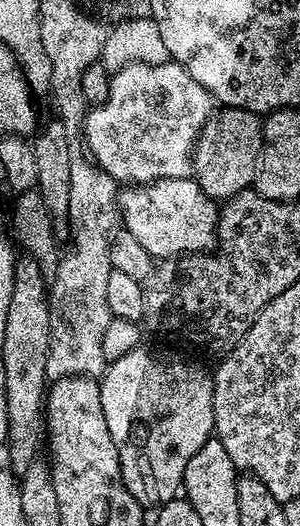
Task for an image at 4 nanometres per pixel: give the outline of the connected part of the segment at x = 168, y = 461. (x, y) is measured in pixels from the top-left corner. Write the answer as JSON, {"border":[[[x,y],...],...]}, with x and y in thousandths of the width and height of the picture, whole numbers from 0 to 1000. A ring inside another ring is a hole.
{"border":[[[463,662],[427,669],[427,677],[400,677],[400,684],[363,690],[333,719],[333,768],[347,768],[347,798],[360,798],[360,821],[373,829],[373,844],[387,844],[387,859],[400,867],[400,897],[427,935],[453,943],[453,951],[480,966],[523,966],[560,951],[587,945],[607,932],[607,907],[613,890],[627,890],[627,875],[680,852],[680,844],[707,831],[713,816],[713,722],[703,705],[683,703],[673,696],[657,696],[647,688],[603,688],[593,681],[577,681],[567,673],[510,673],[490,662]]]}

